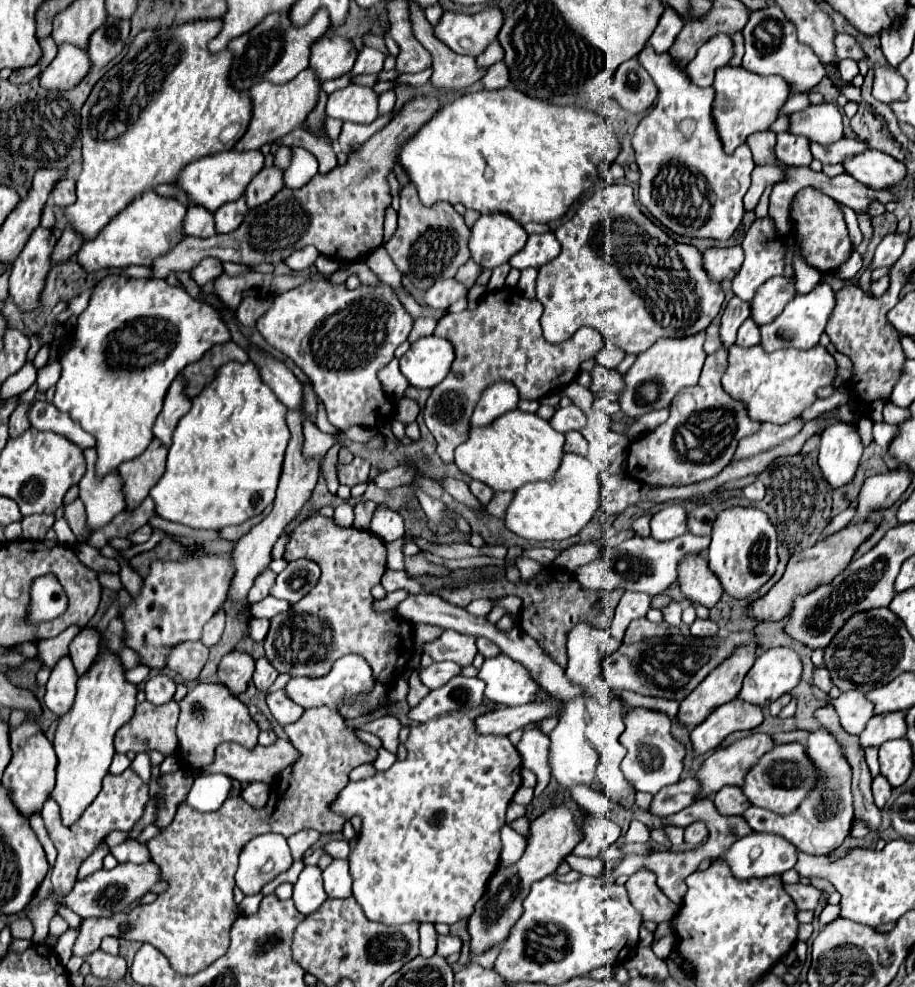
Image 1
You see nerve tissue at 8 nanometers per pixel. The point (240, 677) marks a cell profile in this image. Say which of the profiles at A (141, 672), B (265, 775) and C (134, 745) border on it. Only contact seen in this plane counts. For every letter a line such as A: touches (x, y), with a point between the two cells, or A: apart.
A: apart
B: apart
C: apart

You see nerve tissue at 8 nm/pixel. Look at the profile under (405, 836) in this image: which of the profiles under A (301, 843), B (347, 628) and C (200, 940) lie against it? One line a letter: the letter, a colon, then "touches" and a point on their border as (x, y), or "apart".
A: apart
B: apart
C: touches (333, 800)

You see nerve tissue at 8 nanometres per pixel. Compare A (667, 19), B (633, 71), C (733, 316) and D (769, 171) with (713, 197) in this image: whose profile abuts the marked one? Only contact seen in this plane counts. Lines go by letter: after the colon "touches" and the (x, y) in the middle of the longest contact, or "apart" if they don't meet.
A: touches (656, 50)
B: touches (652, 80)
C: apart
D: touches (748, 188)

